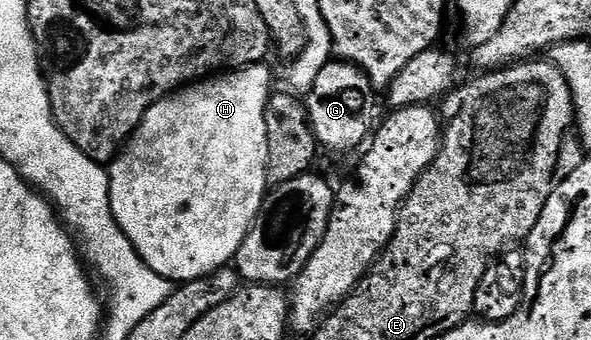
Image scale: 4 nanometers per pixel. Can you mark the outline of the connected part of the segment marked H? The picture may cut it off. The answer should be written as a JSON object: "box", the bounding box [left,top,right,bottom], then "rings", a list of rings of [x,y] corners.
{"box":[108,63,271,282],"rings":[[[264,63],[251,64],[247,68],[235,68],[220,74],[213,74],[206,79],[186,84],[184,88],[179,88],[170,96],[165,96],[159,102],[155,102],[147,110],[147,114],[143,114],[133,135],[125,141],[125,147],[108,165],[111,210],[115,214],[115,222],[119,222],[123,234],[127,234],[127,238],[133,243],[135,250],[143,258],[143,262],[151,266],[155,274],[174,282],[203,278],[203,274],[211,274],[216,268],[226,267],[236,257],[243,238],[249,233],[249,227],[252,226],[253,219],[257,217],[267,191],[265,171],[269,165],[269,151],[267,150],[265,107],[271,95],[271,87],[269,88],[269,72],[265,67]]]}

